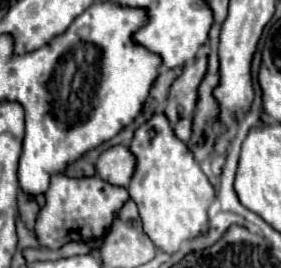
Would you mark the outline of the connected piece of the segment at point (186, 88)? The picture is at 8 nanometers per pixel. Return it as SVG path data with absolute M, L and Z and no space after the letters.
M207 56L195 58L193 64L187 64L183 68L183 74L173 82L169 90L169 106L165 108L165 114L171 124L177 124L181 118L181 106L183 104L195 104L197 102L197 88L207 74Z

